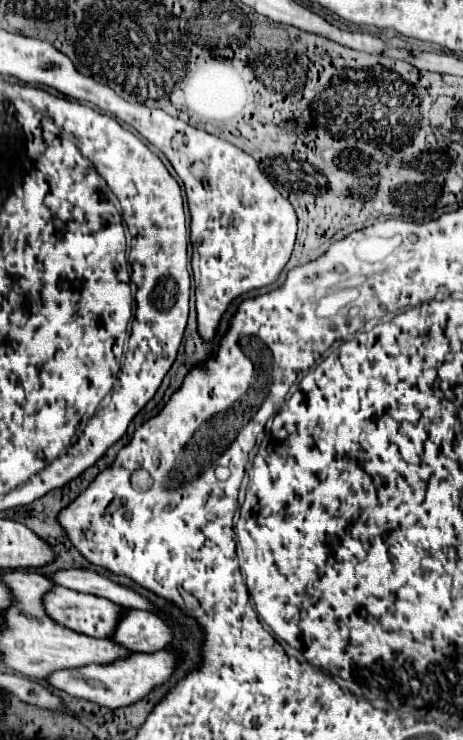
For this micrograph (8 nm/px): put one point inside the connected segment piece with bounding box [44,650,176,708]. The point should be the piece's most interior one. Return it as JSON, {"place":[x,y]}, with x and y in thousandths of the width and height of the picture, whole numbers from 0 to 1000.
{"place":[266,922]}

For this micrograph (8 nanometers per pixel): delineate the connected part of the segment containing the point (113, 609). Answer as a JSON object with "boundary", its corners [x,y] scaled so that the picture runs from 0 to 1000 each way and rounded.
{"boundary":[[[134,792],[108,795],[108,803],[99,803],[99,808],[95,808],[95,819],[99,819],[99,830],[108,830],[108,835],[117,835],[117,841],[134,841],[134,846],[151,846],[151,851],[168,851],[168,857],[186,857],[194,862],[238,859],[268,824],[263,819],[251,819],[229,808],[143,797]]]}

